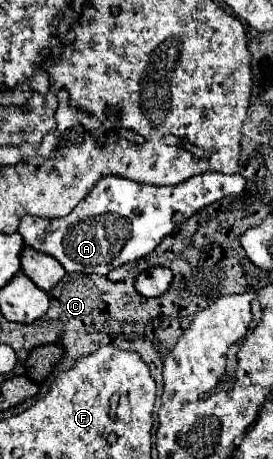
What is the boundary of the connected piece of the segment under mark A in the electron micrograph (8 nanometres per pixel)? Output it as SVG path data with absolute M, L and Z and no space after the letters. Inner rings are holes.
M202 173L174 187L154 187L110 175L104 177L70 215L62 219L38 219L26 215L18 233L32 249L56 257L68 273L106 275L116 267L150 255L164 237L198 209L228 195L242 195L244 183L242 175Z

